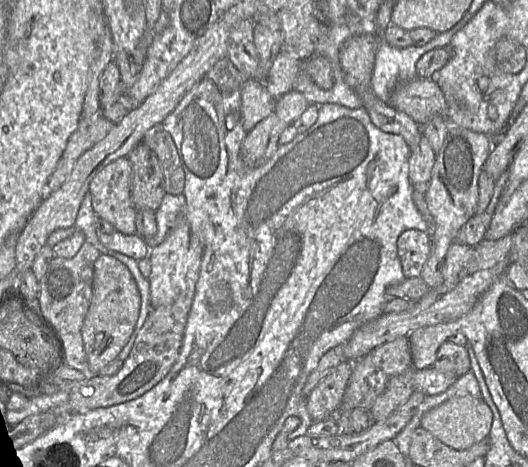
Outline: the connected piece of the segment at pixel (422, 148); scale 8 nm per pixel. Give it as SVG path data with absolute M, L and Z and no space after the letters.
M422 135L409 156L409 178L414 188L426 193L436 155L437 153L433 151L428 139Z

